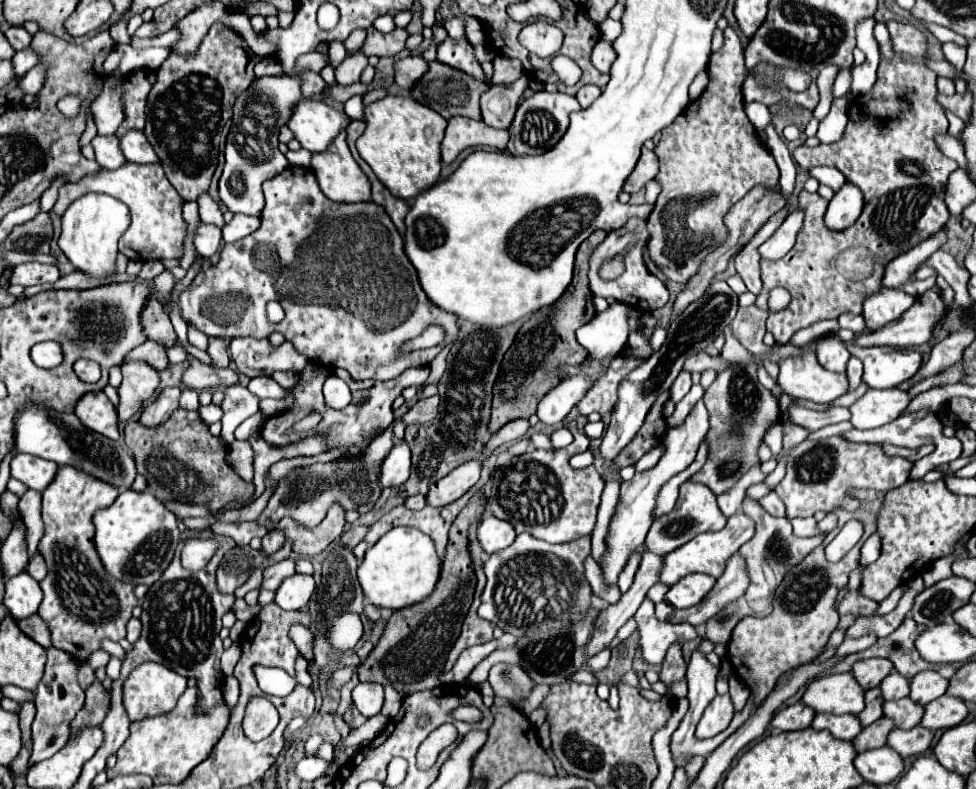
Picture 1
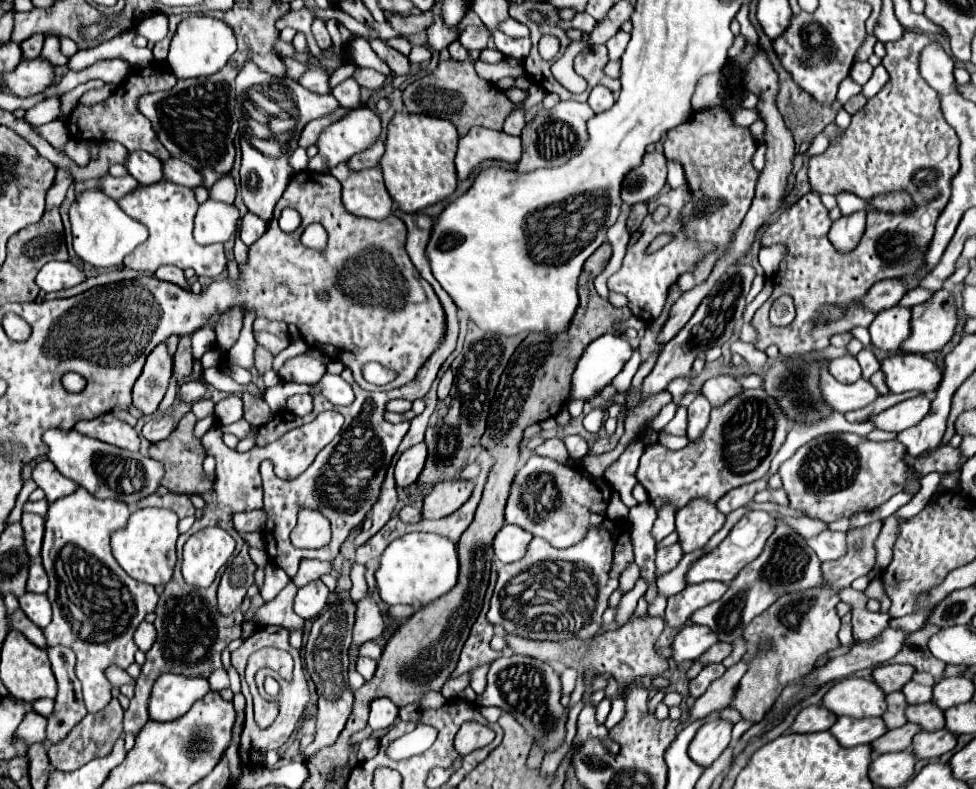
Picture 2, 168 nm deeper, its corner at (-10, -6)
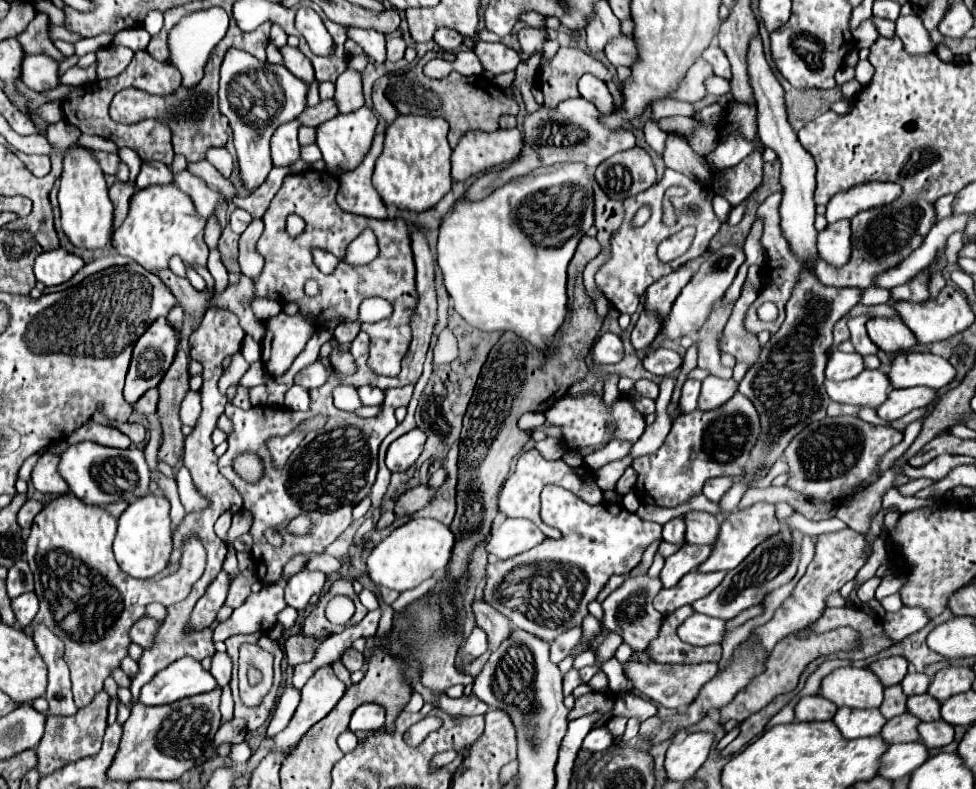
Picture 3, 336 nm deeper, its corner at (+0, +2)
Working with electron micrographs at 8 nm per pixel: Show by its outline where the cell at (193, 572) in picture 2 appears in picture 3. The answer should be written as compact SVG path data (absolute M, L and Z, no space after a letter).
M67 492L43 506L25 542L27 562L35 574L35 594L41 608L23 632L33 634L39 624L47 624L47 628L65 642L65 662L71 670L73 698L79 708L87 706L93 696L103 690L105 678L127 656L131 642L127 632L145 616L147 604L161 602L163 606L171 606L185 600L193 584L203 576L207 564L203 542L197 536L189 536L183 542L183 556L177 572L157 582L131 578L121 572L115 562L111 550L115 532L115 516L107 514L101 506L87 506Z

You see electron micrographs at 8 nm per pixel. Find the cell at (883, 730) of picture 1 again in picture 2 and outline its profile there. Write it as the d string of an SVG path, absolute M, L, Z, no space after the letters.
M911 722L901 726L901 728L889 730L885 736L881 736L881 740L875 740L871 744L873 752L879 756L879 754L887 754L887 752L907 750L913 744L913 736L917 732L921 732L921 726L919 724L911 724Z

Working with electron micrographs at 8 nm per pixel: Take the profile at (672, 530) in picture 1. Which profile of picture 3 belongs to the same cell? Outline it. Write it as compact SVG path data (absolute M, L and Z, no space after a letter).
M687 512L683 516L685 524L687 524L687 532L685 532L685 540L691 544L715 544L717 540L717 532L719 532L719 522L713 514L707 512Z

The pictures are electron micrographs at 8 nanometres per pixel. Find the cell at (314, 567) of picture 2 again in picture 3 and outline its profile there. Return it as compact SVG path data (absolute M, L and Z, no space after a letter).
M313 554L311 560L307 560L305 564L305 570L321 570L325 572L327 576L329 574L335 574L339 570L339 560L333 558L333 556L327 556L327 554Z

